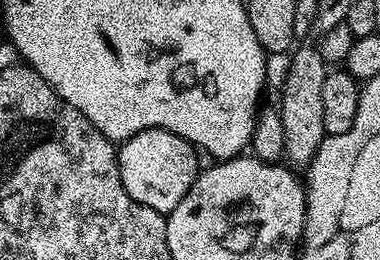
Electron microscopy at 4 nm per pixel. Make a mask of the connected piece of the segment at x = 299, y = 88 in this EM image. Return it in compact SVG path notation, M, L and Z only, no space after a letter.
M315 44L308 45L305 49L298 49L291 54L288 63L288 78L279 90L281 93L278 110L285 136L284 156L287 164L304 171L314 159L318 147L326 136L322 127L322 83L328 78L329 70Z

